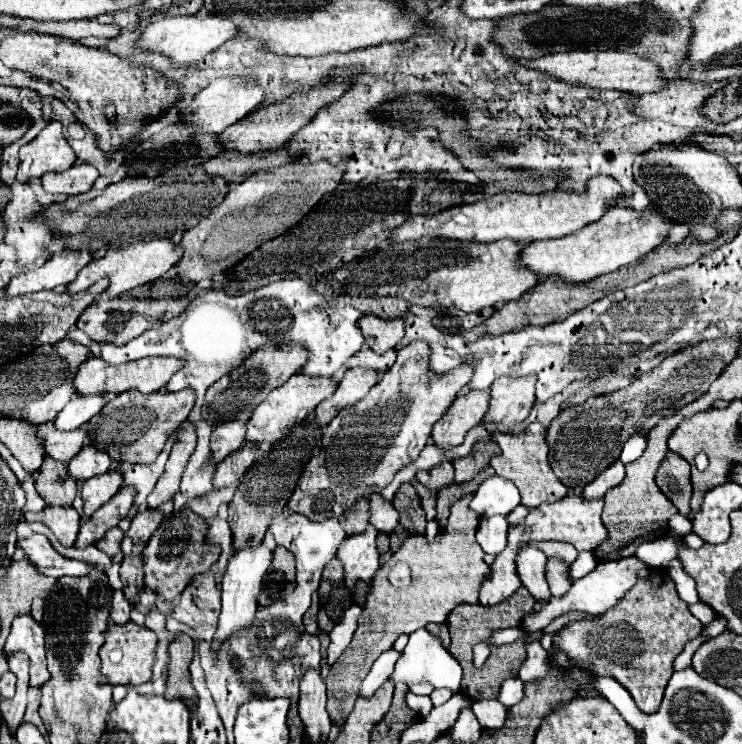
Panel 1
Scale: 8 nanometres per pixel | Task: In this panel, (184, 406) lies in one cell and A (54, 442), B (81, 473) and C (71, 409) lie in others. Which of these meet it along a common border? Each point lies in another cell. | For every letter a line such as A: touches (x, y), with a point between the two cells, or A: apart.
A: touches (87, 434)
B: touches (101, 451)
C: touches (97, 414)

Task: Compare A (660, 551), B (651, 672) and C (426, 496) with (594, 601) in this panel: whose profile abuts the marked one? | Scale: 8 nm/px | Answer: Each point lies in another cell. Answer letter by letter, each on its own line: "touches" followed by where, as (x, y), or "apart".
A: touches (641, 560)
B: touches (625, 592)
C: apart

